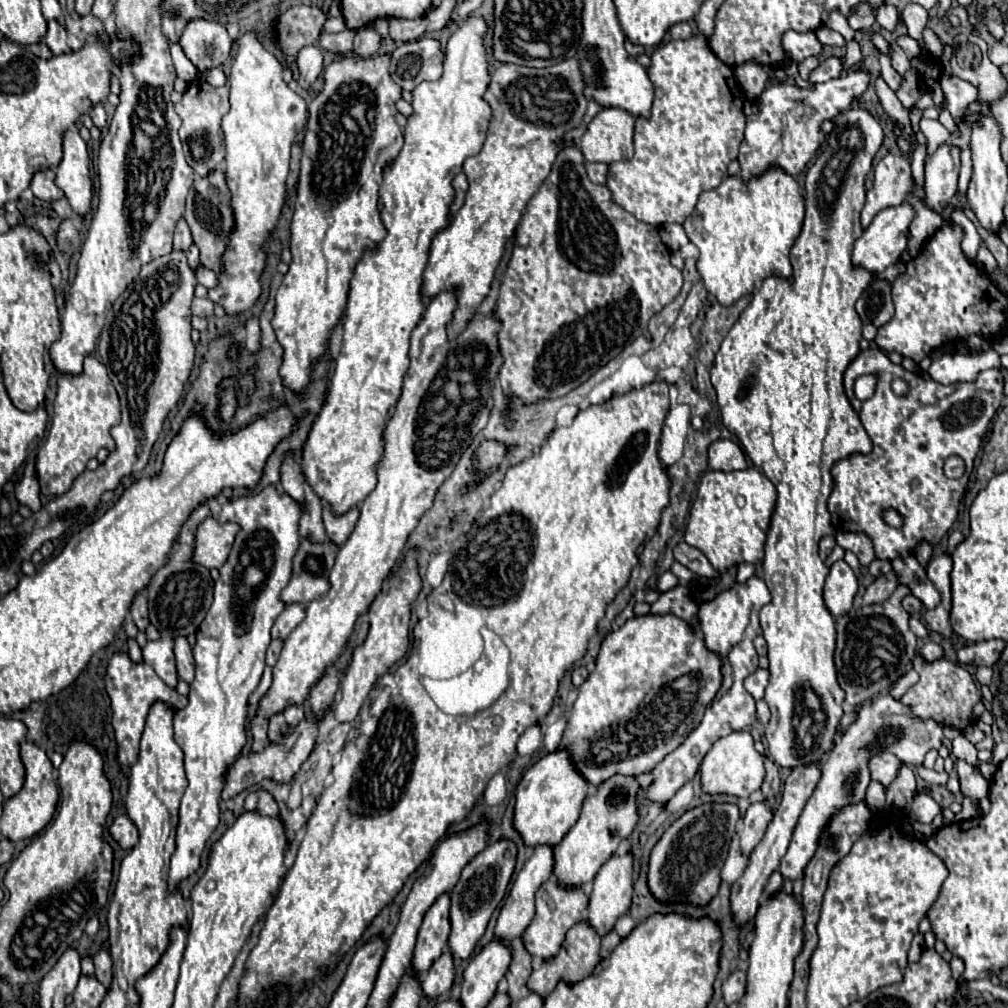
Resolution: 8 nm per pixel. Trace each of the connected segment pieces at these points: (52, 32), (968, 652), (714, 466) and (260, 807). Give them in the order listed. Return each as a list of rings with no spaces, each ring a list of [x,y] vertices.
[[[50,20],[50,22],[48,22],[48,32],[46,32],[46,36],[44,36],[44,42],[48,44],[48,48],[50,48],[54,54],[66,54],[66,52],[70,52],[68,34],[66,34],[64,26],[58,24],[56,20]]]
[[[986,640],[978,644],[968,644],[958,650],[958,662],[966,666],[994,666],[1004,646],[1006,646],[1004,640]]]
[[[716,440],[710,444],[708,464],[710,464],[710,470],[720,470],[720,472],[744,470],[746,456],[738,444],[730,440]]]
[[[258,788],[258,790],[252,790],[248,794],[246,804],[244,804],[244,810],[258,810],[260,814],[276,816],[278,814],[278,802],[274,800],[274,796],[268,790]]]

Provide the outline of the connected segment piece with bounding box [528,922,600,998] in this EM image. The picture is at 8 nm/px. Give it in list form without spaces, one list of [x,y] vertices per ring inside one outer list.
[[[580,922],[580,924],[576,924],[574,928],[568,930],[560,954],[558,954],[554,960],[542,962],[540,966],[534,968],[532,976],[528,978],[528,988],[530,988],[532,992],[536,992],[538,996],[546,998],[546,996],[556,988],[556,984],[558,984],[560,980],[564,980],[564,982],[568,982],[568,984],[576,984],[578,980],[582,980],[582,978],[586,978],[590,972],[594,972],[594,968],[596,968],[598,962],[600,962],[600,936],[596,934],[596,930],[594,930],[590,924]]]

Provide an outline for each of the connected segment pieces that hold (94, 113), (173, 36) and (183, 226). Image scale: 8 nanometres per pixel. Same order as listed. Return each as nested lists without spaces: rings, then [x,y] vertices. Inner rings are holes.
[[[94,106],[94,108],[90,110],[90,118],[92,118],[92,122],[94,122],[94,126],[96,126],[98,130],[104,130],[104,128],[106,128],[106,112],[104,112],[102,106]]]
[[[174,12],[166,14],[162,18],[162,34],[168,38],[168,42],[180,42],[180,36],[182,36],[182,30],[186,28],[186,20],[176,16]]]
[[[184,220],[178,222],[176,226],[176,232],[174,232],[174,242],[172,242],[172,248],[174,250],[184,250],[188,252],[188,248],[192,246],[192,234],[190,234],[190,228]]]

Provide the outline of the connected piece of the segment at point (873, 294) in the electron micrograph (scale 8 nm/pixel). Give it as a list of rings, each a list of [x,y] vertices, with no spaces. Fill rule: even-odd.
[[[876,280],[870,288],[858,298],[856,312],[862,324],[874,324],[876,328],[884,326],[894,316],[894,304],[890,296],[890,282]]]

